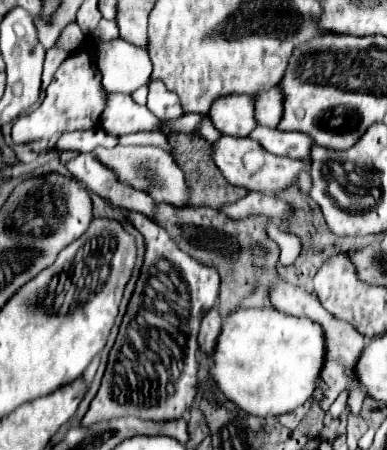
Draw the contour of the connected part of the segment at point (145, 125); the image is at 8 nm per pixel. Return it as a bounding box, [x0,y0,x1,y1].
[100,93,162,135]

